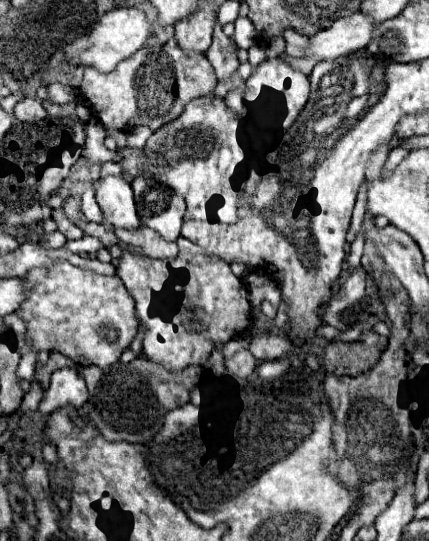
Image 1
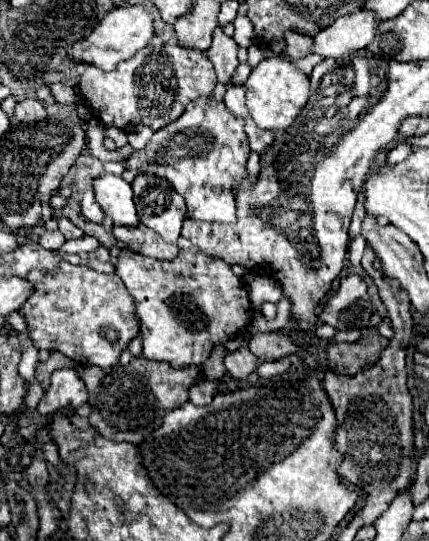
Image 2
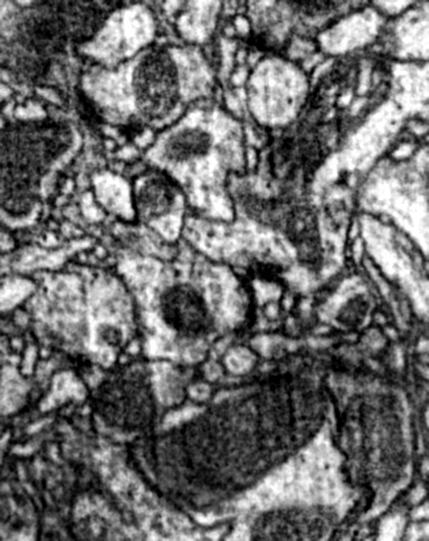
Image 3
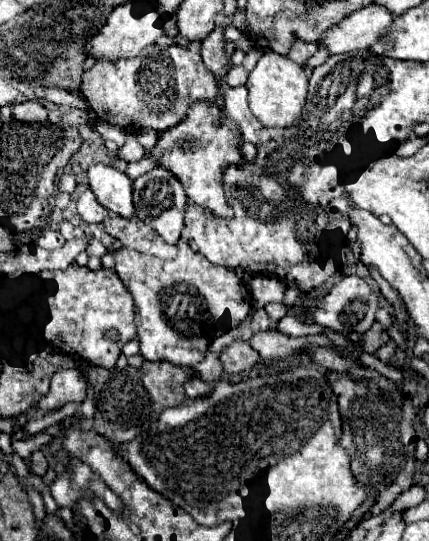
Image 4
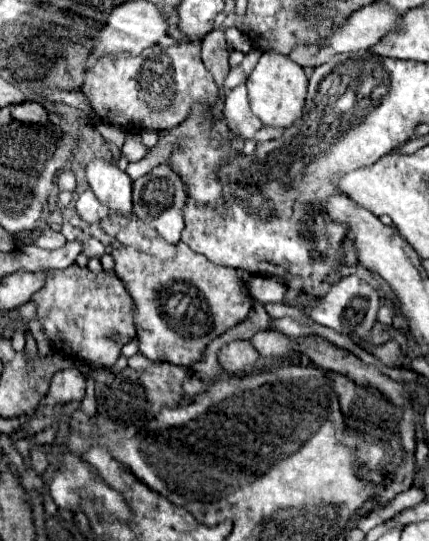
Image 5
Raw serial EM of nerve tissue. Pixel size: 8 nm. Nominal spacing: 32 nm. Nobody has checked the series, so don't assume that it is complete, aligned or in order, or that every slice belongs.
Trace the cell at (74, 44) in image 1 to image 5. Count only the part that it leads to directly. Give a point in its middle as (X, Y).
(135, 25)

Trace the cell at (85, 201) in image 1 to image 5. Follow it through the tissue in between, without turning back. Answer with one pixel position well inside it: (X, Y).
(91, 211)

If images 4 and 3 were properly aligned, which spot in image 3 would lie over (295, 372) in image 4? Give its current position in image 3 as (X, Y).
(295, 372)

